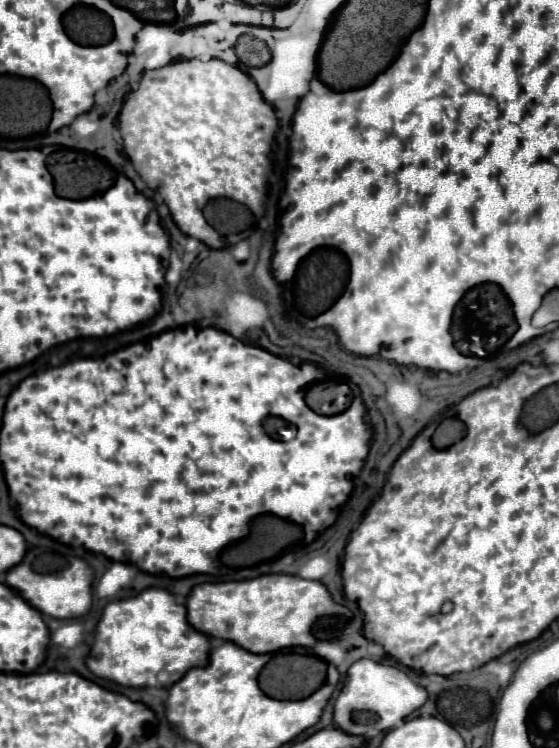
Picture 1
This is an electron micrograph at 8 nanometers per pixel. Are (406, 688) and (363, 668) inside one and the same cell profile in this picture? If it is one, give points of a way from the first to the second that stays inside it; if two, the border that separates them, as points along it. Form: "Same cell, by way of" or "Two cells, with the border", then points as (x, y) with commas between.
Same cell, by way of (405, 686)

